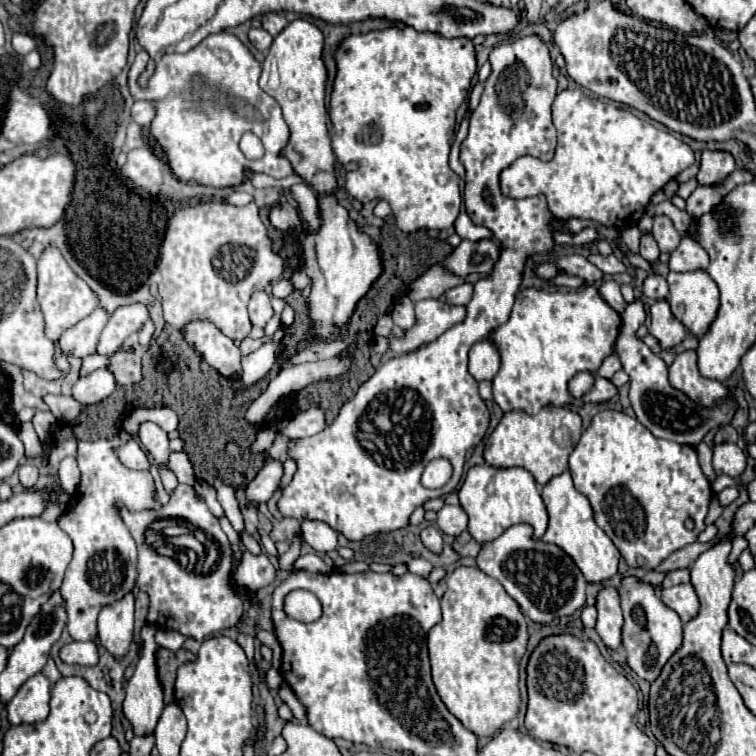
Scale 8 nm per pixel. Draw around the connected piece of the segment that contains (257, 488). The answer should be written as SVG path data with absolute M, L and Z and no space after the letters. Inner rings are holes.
M272 460L266 462L266 466L256 474L256 478L248 484L246 488L246 496L250 500L258 502L268 502L272 498L272 494L276 492L276 488L280 486L280 480L284 476L284 464L280 460Z

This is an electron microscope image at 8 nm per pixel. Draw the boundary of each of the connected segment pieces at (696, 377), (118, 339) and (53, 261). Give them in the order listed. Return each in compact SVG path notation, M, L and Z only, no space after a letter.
M686 350L676 356L674 364L668 368L670 384L682 390L690 400L700 406L716 406L718 402L728 398L728 388L718 382L704 378L696 366L696 352Z
M128 304L128 306L120 306L112 312L104 332L102 332L102 338L100 338L100 344L98 344L98 352L100 354L108 354L112 356L122 344L124 340L140 330L140 326L150 318L150 312L146 308L146 304Z
M48 244L38 258L38 302L46 320L46 336L58 342L62 332L86 318L100 302L98 294L68 266L56 244Z

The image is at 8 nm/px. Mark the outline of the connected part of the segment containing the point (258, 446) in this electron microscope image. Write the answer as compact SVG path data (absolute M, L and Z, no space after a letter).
M262 428L260 432L258 432L258 438L256 438L256 442L252 444L252 452L264 452L264 450L268 450L270 446L272 446L272 442L276 440L276 436L278 436L278 432L276 430L270 430L270 428Z

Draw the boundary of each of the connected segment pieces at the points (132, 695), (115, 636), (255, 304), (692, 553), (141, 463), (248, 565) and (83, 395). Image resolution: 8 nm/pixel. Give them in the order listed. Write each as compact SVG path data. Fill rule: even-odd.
M146 623L142 628L140 636L144 640L144 648L142 648L142 656L136 664L134 676L128 680L126 686L126 698L124 698L124 714L130 720L134 734L148 734L154 732L154 724L158 722L158 716L162 714L164 708L164 692L162 692L162 684L158 680L158 666L156 666L156 652L158 652L158 644L156 644L155 634L157 628L153 624Z
M124 596L118 604L102 608L98 616L98 642L122 660L134 638L134 596Z
M264 290L254 292L250 306L248 306L248 312L250 312L250 320L254 326L266 326L270 322L270 318L274 316L270 296Z
M714 540L708 542L708 544L694 542L694 544L690 544L690 548L682 548L682 552L674 552L672 556L668 556L656 570L658 572L670 572L670 570L676 570L676 568L688 568L706 548L710 548L710 544L714 544Z
M128 440L122 448L118 448L118 456L122 464L134 470L150 470L150 458L148 452L138 444L138 440Z
M242 546L242 550L244 550L244 554L234 570L234 582L238 584L240 590L254 594L262 586L272 584L278 570L276 570L276 566L272 566L272 562L268 560L266 554L252 556L244 546Z
M98 368L98 370L90 372L88 376L82 376L74 384L72 396L78 402L90 406L90 404L96 404L96 402L108 398L114 388L116 388L116 376L114 376L114 372L110 372L108 368Z

